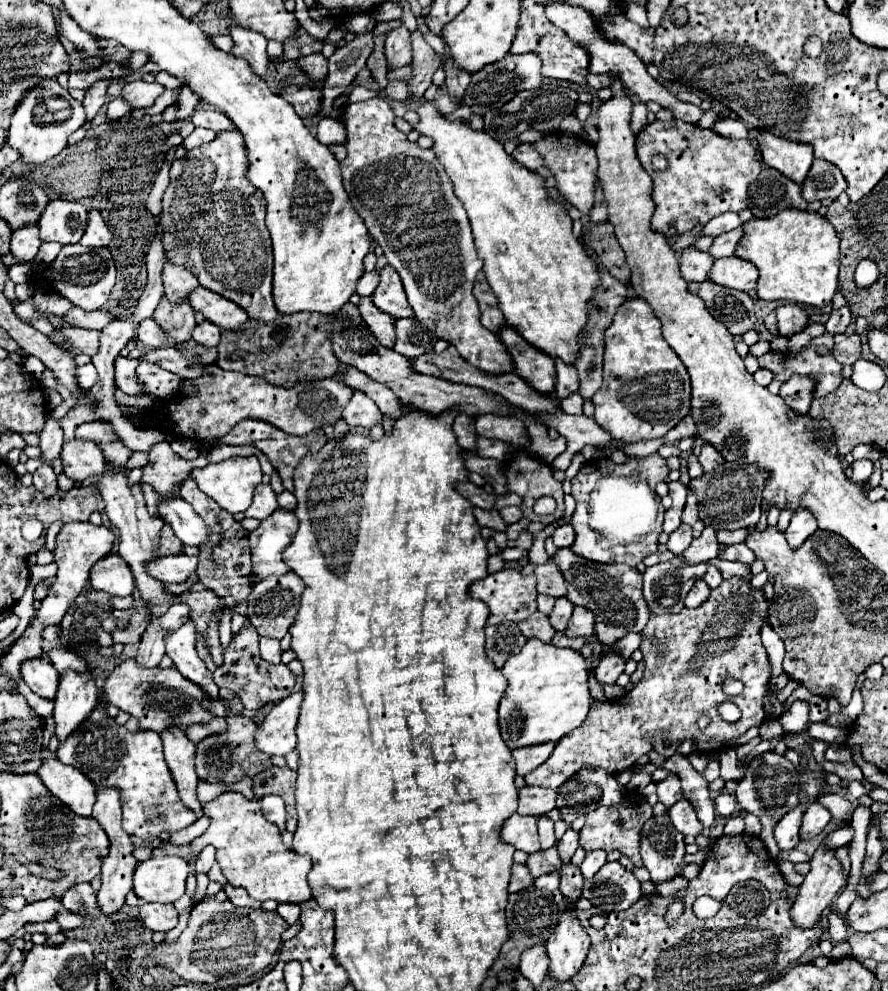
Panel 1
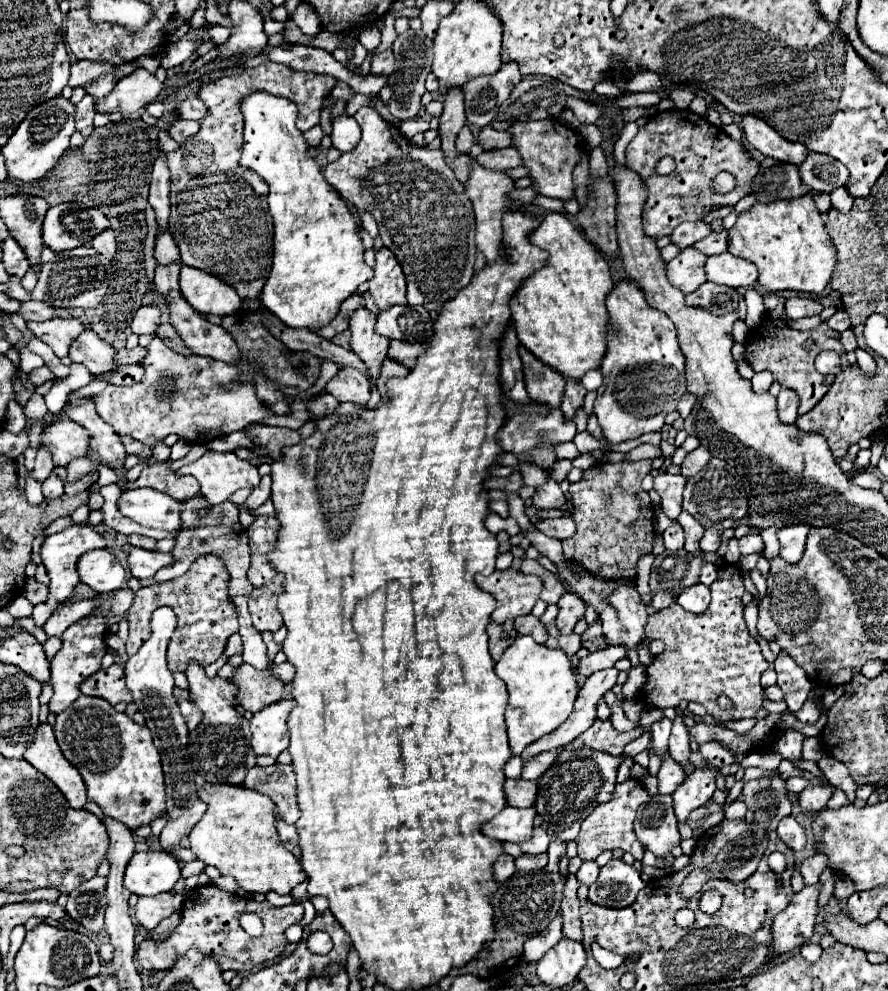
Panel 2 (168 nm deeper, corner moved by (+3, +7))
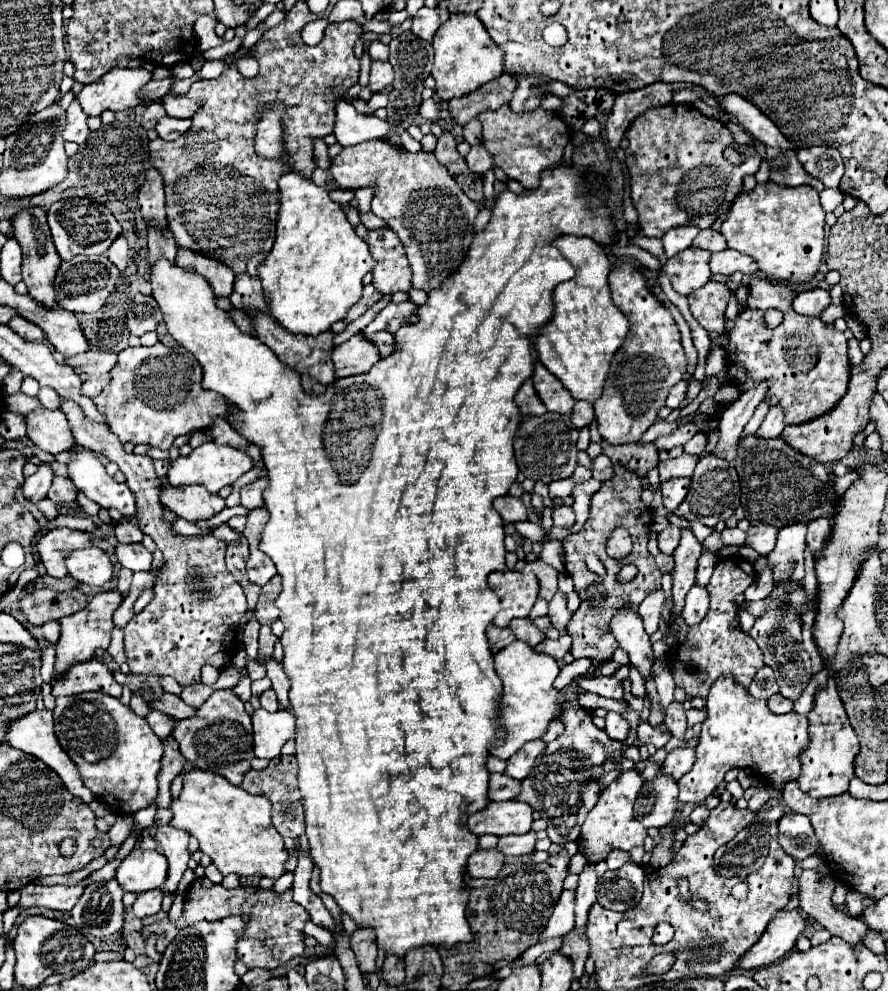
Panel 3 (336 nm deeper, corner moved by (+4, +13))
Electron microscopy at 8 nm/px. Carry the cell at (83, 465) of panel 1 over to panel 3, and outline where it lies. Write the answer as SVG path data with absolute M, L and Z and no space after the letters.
M38 408L26 414L26 426L28 426L28 438L40 450L46 450L54 456L74 446L70 424L66 420L66 414L60 408L56 410Z

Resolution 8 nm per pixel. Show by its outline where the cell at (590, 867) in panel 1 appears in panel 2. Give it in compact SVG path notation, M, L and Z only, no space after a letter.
M589 860L589 862L583 862L579 872L577 872L577 880L579 884L585 884L585 886L591 886L595 880L597 880L597 874L599 874L599 866L595 860Z

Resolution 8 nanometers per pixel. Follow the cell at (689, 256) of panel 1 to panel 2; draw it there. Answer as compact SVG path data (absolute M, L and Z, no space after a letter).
M695 248L681 250L669 264L667 264L667 280L679 288L683 294L695 292L707 278L705 278L705 260L707 256Z

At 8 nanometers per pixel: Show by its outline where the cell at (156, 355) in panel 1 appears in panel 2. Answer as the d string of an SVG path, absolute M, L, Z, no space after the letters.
M137 346L137 348L133 348L133 350L129 350L129 348L123 348L123 350L119 350L117 354L115 354L115 362L117 364L137 364L141 358L145 356L145 348L141 348L141 346Z

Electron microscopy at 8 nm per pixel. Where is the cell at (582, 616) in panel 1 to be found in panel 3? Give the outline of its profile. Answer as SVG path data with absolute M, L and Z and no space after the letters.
M556 592L556 594L554 594L554 598L550 600L550 612L548 612L548 616L550 616L552 624L554 624L560 632L566 630L566 624L570 622L572 612L570 612L568 606L566 606L566 594L564 594L564 592Z

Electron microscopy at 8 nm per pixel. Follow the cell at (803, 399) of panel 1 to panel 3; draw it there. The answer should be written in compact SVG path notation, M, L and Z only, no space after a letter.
M770 406L770 410L768 410L768 414L766 414L766 418L764 418L764 422L762 422L762 426L758 428L758 436L762 436L762 438L776 438L776 436L780 436L782 434L782 430L784 430L784 412L782 412L782 406Z

